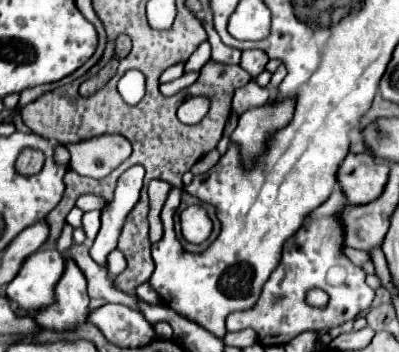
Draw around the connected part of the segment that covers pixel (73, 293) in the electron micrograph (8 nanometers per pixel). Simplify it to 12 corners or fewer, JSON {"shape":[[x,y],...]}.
{"shape":[[68,260],[56,302],[36,314],[52,332],[86,324],[88,292],[80,268]]}

